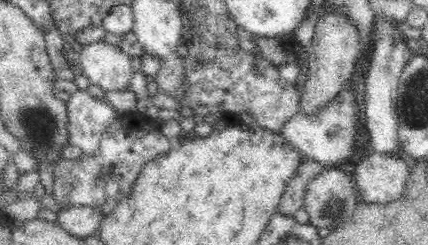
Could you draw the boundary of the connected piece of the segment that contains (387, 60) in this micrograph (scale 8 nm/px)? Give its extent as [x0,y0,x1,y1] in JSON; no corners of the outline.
[363,18,407,158]

